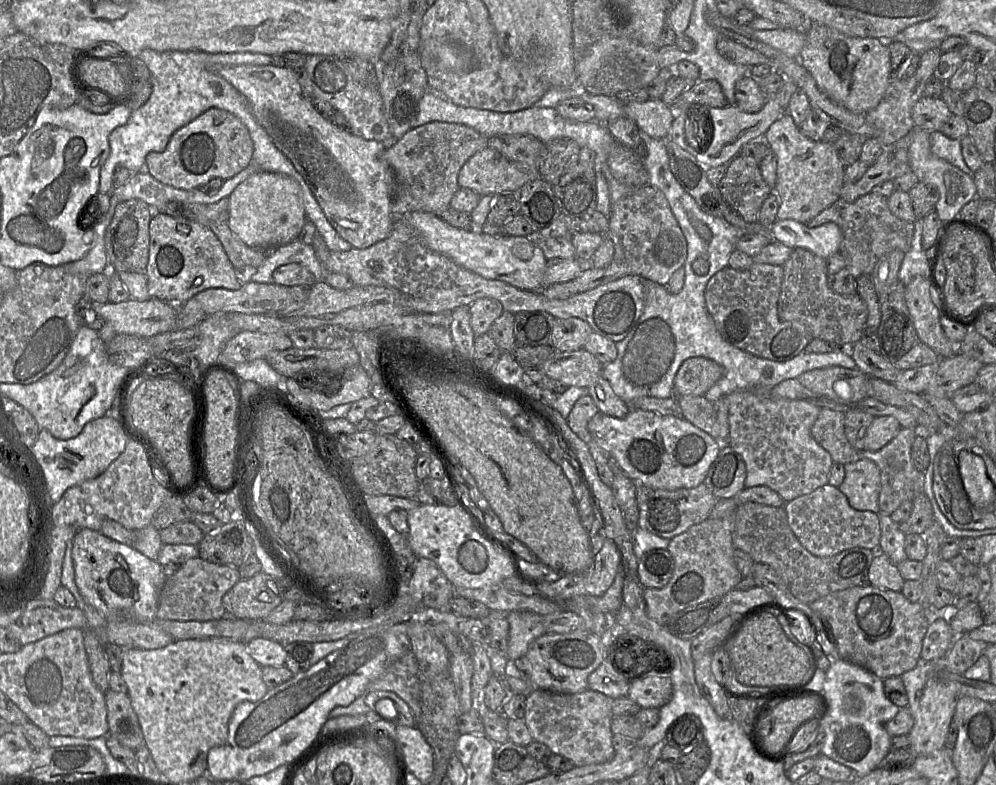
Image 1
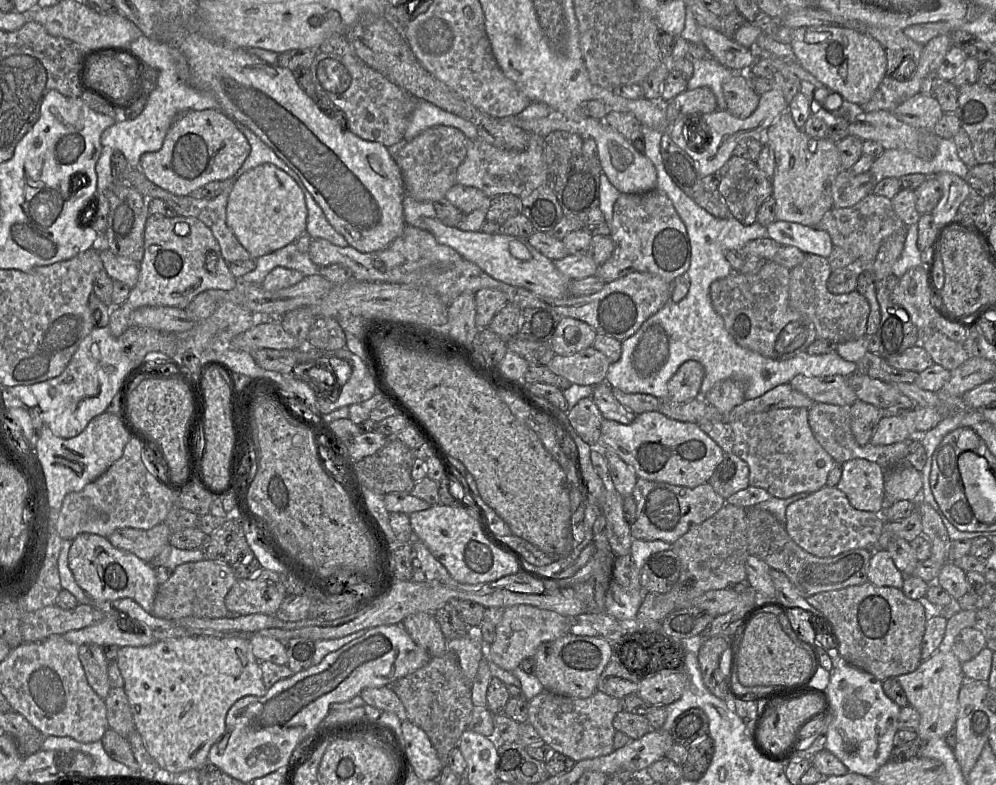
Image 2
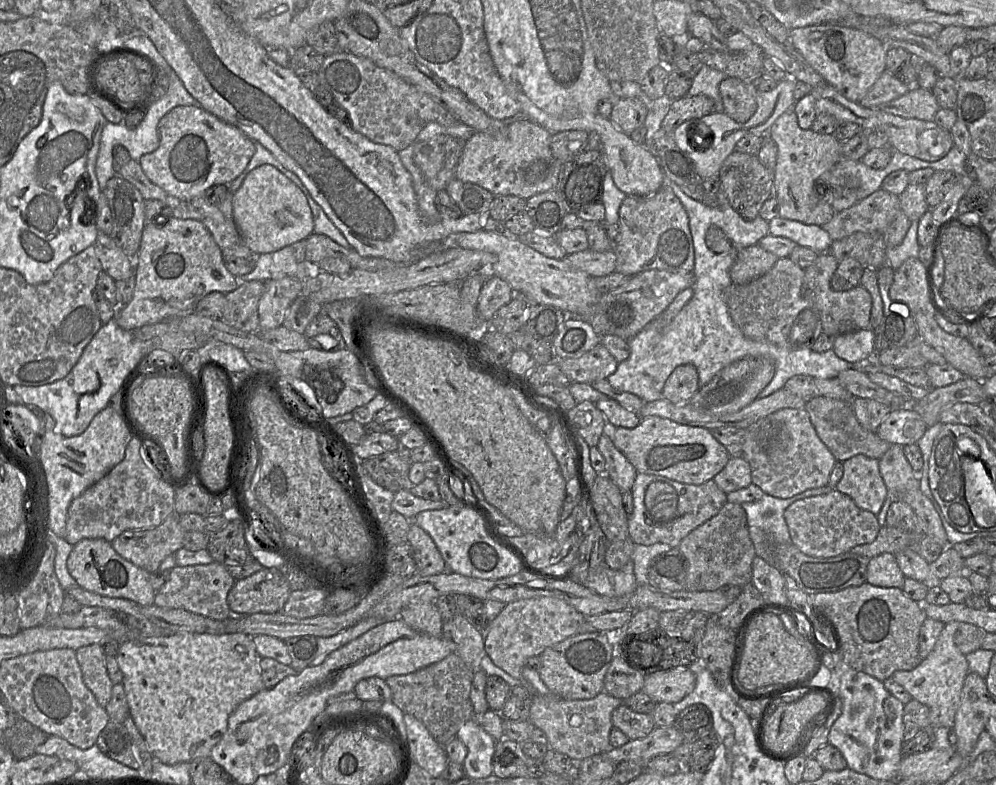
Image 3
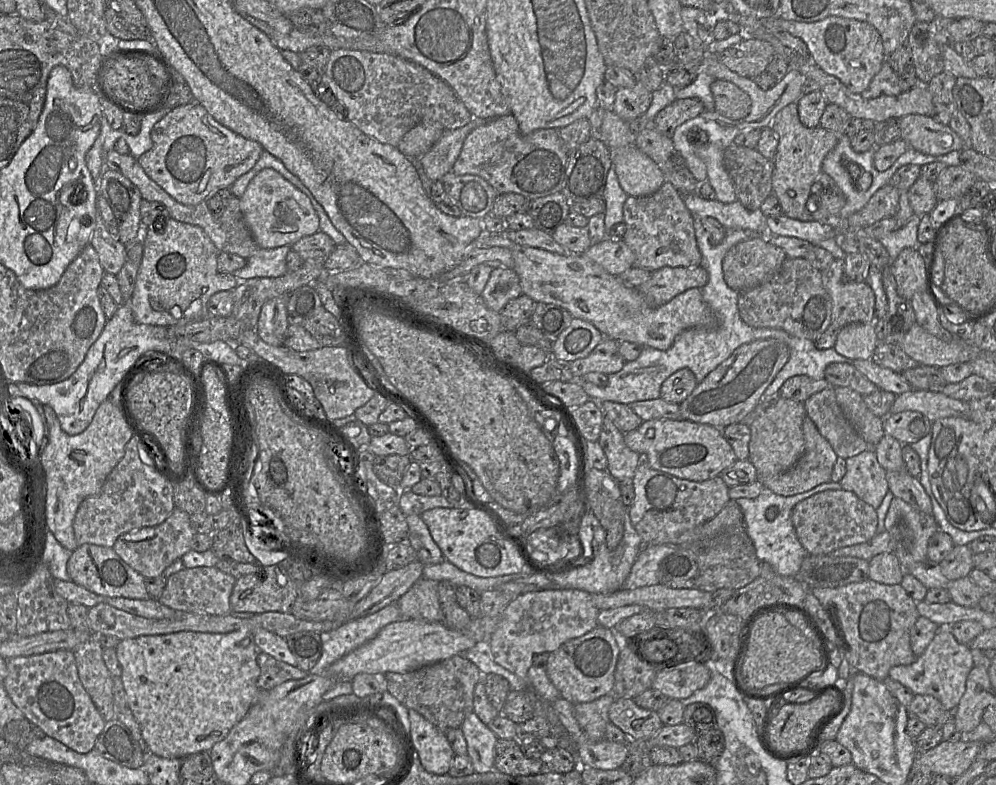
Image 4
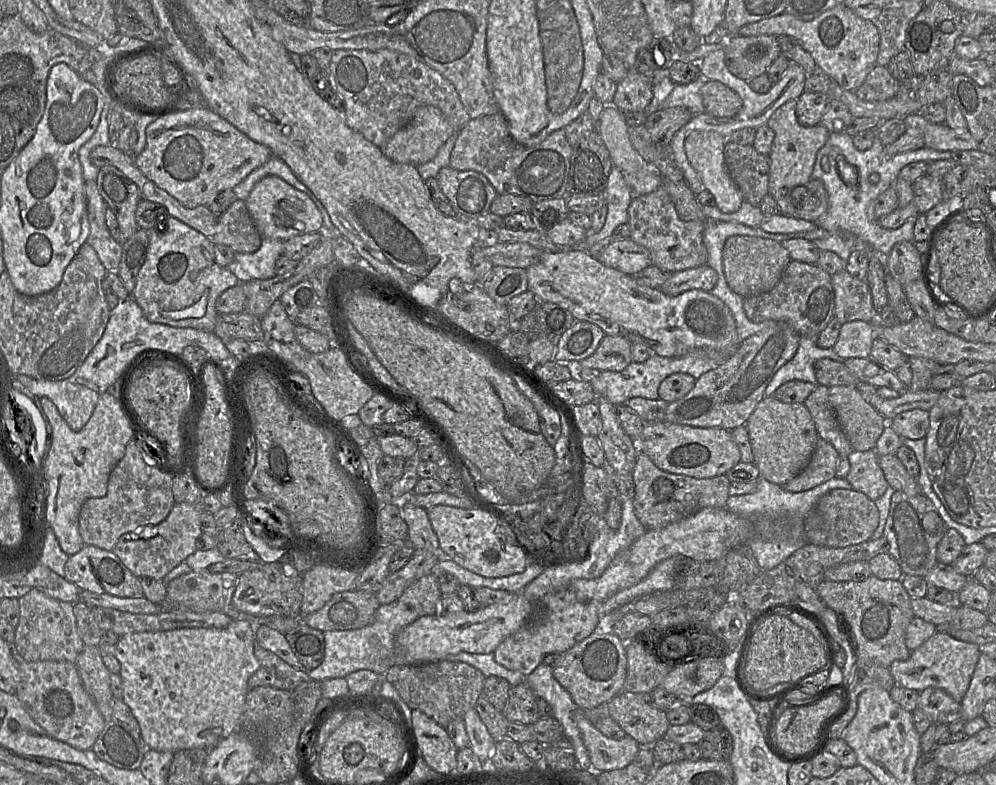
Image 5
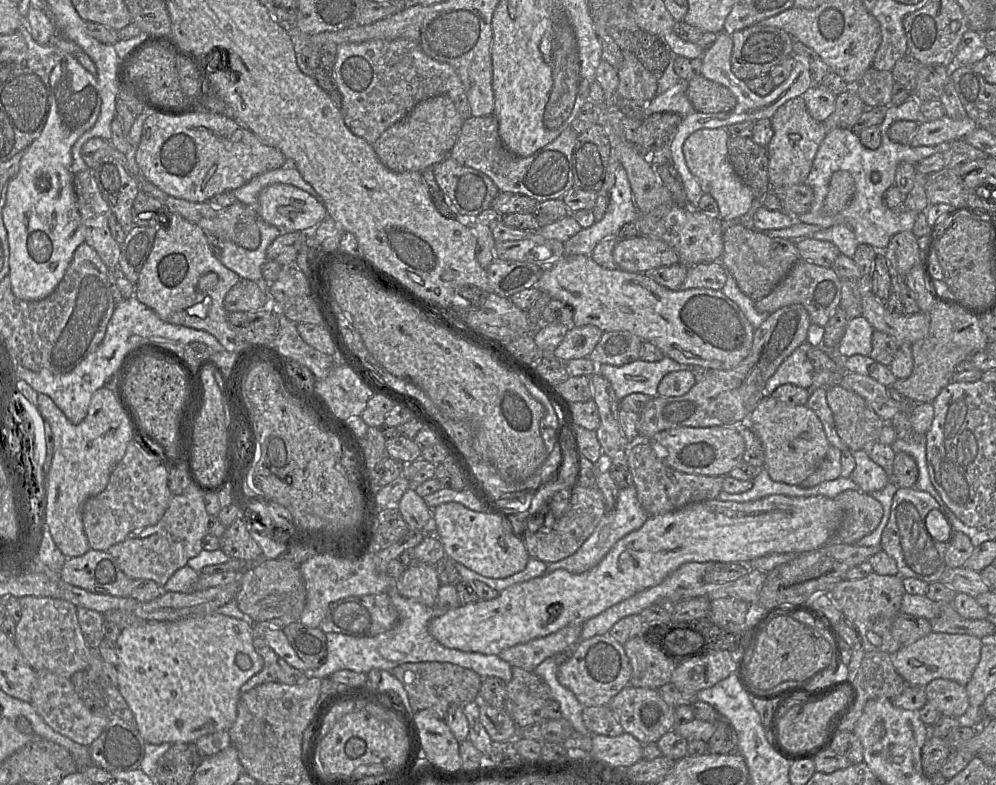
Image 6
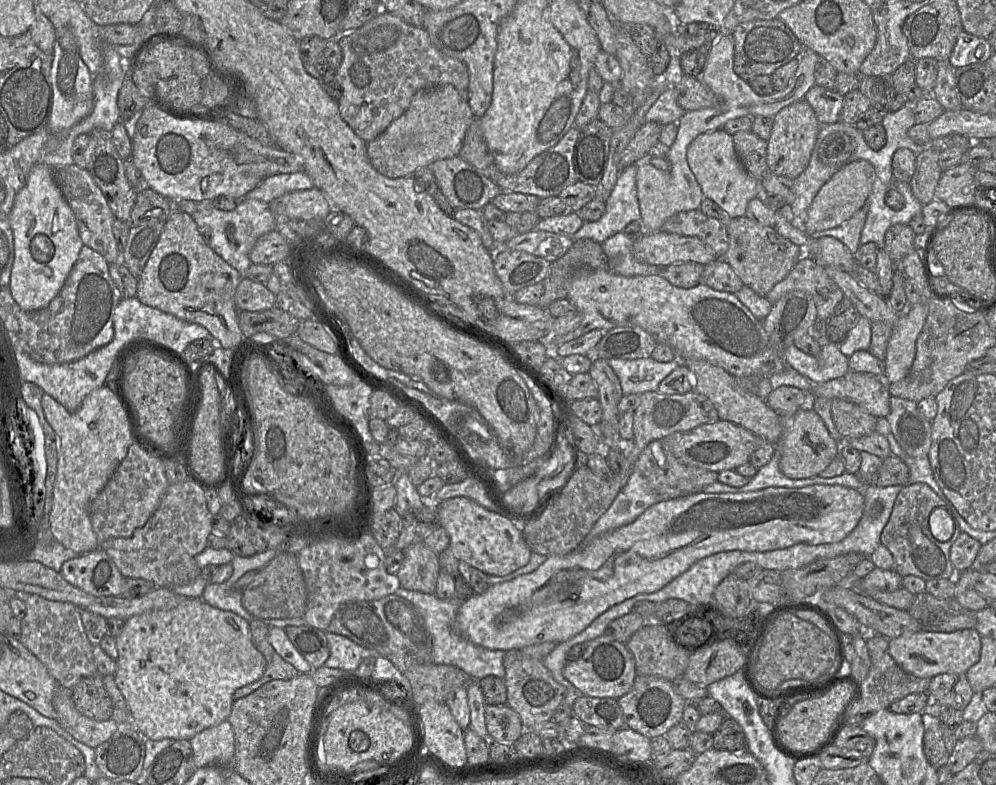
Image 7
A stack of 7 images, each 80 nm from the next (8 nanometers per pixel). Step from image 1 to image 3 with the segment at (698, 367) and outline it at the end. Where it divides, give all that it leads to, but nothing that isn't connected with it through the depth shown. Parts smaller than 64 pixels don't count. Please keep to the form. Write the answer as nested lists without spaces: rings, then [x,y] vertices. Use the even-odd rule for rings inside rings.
[[[683,364],[669,375],[662,390],[662,398],[673,404],[684,404],[690,401],[699,388],[696,367],[692,364]]]

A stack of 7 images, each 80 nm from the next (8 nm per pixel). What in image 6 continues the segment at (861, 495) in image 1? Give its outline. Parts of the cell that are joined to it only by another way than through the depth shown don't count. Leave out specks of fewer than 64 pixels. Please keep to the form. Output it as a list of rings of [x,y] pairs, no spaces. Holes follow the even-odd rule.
[[[864,450],[853,452],[856,462],[850,478],[859,486],[860,491],[871,493],[883,489],[889,483],[884,469],[876,464]]]

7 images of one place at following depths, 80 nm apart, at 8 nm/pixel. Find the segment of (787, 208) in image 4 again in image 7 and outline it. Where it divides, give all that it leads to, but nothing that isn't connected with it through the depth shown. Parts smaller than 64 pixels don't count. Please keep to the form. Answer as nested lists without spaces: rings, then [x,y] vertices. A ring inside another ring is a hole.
[[[804,99],[782,108],[773,117],[771,135],[767,141],[768,171],[792,180],[797,178],[809,164],[820,126],[814,110]]]

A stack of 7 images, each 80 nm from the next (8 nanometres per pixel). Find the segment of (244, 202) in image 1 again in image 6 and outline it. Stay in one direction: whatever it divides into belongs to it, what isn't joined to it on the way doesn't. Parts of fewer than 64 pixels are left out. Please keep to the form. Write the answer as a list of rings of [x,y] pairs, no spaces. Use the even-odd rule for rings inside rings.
[[[274,183],[259,194],[256,212],[281,233],[310,232],[327,216],[323,200],[291,184]]]

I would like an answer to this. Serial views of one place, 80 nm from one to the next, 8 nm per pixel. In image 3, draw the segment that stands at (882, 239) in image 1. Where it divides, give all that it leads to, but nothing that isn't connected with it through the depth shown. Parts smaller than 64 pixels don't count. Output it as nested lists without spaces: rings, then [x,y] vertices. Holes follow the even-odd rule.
[[[880,189],[853,206],[835,212],[822,228],[832,240],[839,240],[857,232],[884,233],[899,213],[899,196]]]

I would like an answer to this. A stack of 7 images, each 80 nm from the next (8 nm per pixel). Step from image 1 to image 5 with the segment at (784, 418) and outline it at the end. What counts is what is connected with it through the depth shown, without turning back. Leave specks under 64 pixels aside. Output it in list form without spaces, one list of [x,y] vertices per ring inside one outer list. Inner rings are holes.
[[[818,438],[808,465],[793,479],[780,485],[790,492],[803,492],[836,477],[839,453],[834,446]]]

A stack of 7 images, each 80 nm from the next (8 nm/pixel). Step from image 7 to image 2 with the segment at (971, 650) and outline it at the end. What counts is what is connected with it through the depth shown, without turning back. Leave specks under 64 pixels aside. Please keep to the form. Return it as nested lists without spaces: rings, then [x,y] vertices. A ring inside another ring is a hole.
[[[952,606],[949,613],[943,614],[947,614],[947,626],[936,652],[927,660],[922,661],[913,672],[896,677],[906,694],[909,705],[920,714],[920,724],[916,732],[917,737],[924,742],[944,738],[955,726],[958,714],[958,695],[964,683],[964,675],[962,663],[953,653],[953,644],[961,630],[978,624],[977,610],[961,610]]]

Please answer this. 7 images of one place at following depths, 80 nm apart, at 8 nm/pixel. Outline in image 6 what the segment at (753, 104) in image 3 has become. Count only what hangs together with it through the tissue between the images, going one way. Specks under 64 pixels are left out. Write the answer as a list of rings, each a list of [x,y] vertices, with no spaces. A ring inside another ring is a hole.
[[[701,75],[687,82],[687,97],[695,111],[709,114],[729,111],[737,103],[727,87]]]

